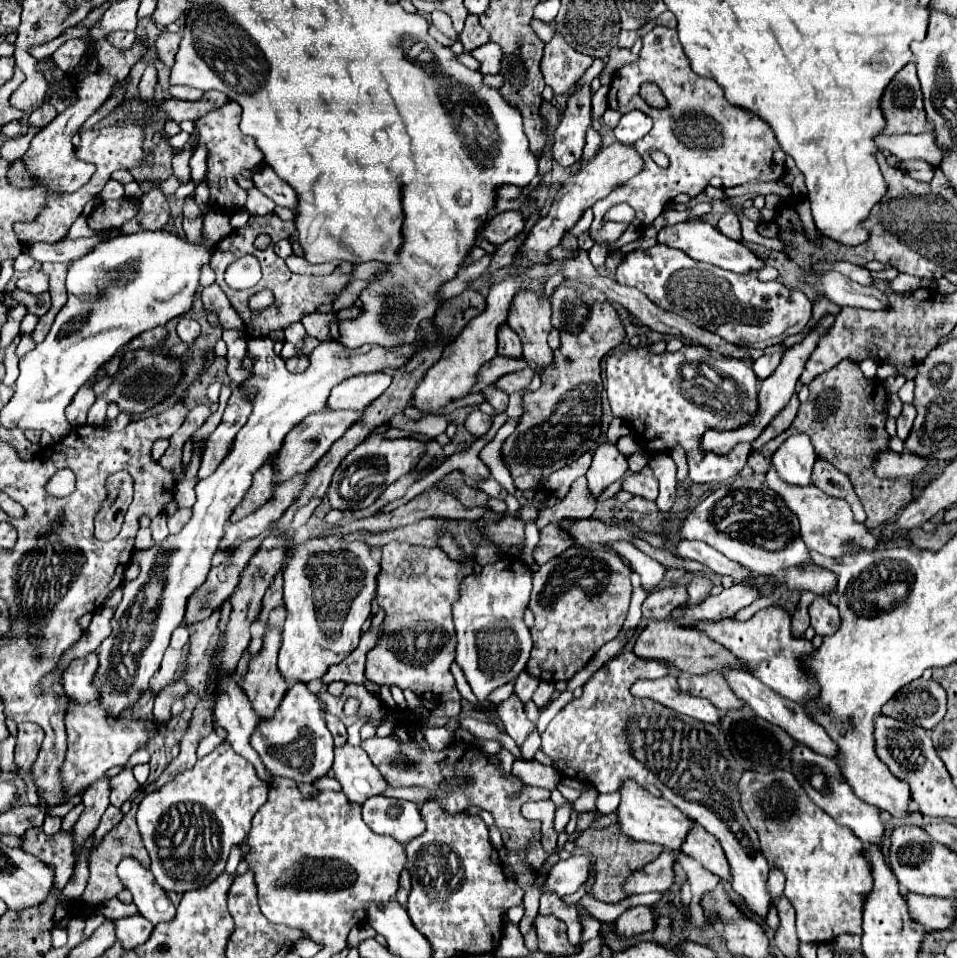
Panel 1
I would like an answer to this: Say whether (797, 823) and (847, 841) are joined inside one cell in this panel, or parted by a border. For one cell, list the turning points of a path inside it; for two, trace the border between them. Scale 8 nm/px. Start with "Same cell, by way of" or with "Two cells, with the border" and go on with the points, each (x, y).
Same cell, by way of (801, 825), (823, 825)

